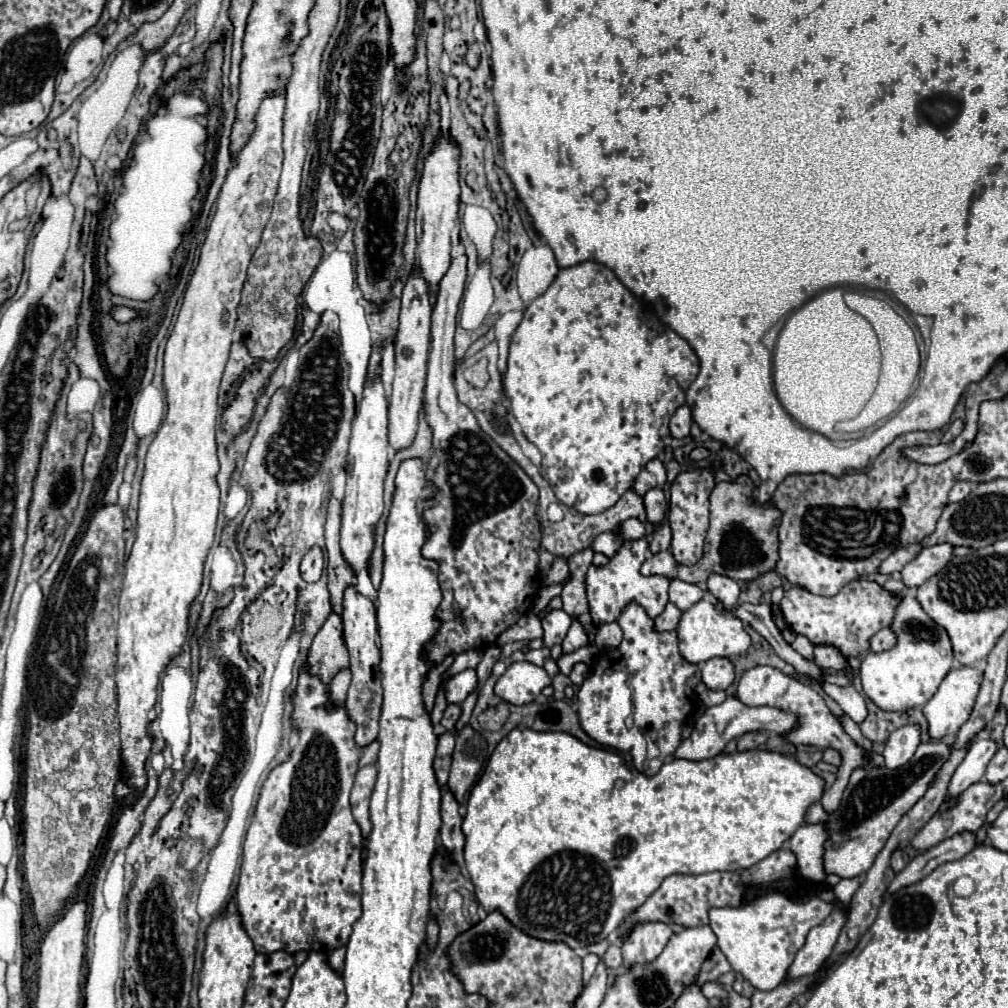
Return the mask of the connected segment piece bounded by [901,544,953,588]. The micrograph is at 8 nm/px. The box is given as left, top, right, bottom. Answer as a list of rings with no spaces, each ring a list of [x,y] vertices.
[[[937,544],[923,548],[915,560],[911,560],[903,570],[901,570],[901,582],[907,588],[921,586],[925,580],[935,576],[949,560],[953,554],[953,546],[949,544]]]

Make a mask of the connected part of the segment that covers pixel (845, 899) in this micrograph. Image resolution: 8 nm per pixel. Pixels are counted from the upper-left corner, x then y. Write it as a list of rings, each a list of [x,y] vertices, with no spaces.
[[[855,876],[855,878],[841,878],[841,880],[837,882],[837,886],[833,888],[833,892],[835,892],[835,896],[843,902],[844,907],[848,908],[851,903],[851,898],[853,898],[853,894],[857,892],[859,886],[861,886],[859,876]]]

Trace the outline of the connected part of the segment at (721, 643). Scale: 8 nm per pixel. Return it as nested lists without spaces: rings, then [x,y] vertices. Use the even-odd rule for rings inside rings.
[[[699,600],[695,606],[691,606],[681,614],[681,620],[677,624],[677,636],[679,636],[679,652],[691,664],[707,662],[711,658],[731,658],[745,654],[751,644],[751,638],[745,632],[743,622],[731,614],[715,610],[711,600]]]

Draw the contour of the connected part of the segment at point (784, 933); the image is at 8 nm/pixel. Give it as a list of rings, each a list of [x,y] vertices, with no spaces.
[[[769,894],[737,908],[711,908],[709,926],[731,968],[743,974],[743,978],[757,990],[773,990],[785,980],[787,968],[791,966],[797,950],[805,944],[807,932],[841,906],[841,902],[825,902],[817,896],[809,898],[809,902],[793,902],[789,898],[781,898],[781,894]]]

